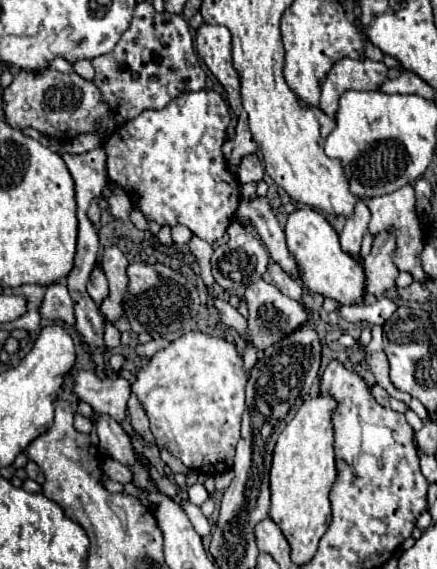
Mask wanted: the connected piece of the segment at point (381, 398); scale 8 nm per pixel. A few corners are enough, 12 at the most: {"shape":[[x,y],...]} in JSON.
{"shape":[[380,385],[372,387],[374,397],[382,407],[404,411],[404,403],[392,399]]}

